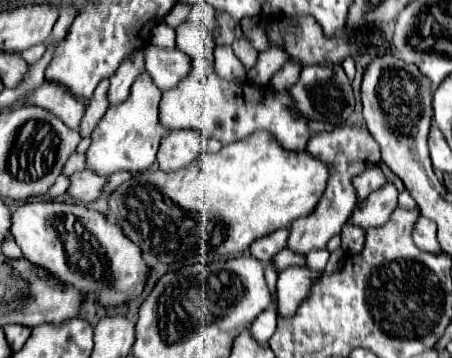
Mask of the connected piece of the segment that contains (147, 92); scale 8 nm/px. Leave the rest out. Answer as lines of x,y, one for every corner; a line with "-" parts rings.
146,71
134,81
130,87
130,95
126,103
118,103
108,107
106,115
100,119
92,133
92,145
88,149
88,169
96,171
98,175
112,175
116,171
130,171
140,173
154,165
156,151
160,139
166,137
170,131
158,123
158,103
162,91
154,87
154,81
146,75

